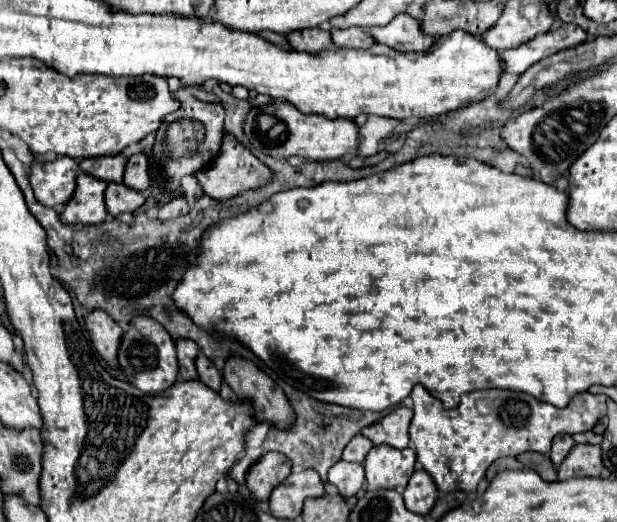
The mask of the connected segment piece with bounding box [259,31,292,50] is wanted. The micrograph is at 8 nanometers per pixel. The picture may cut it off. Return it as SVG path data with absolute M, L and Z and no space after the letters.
M262 31L259 35L275 45L281 46L286 50L292 50L284 35L273 33L271 31Z

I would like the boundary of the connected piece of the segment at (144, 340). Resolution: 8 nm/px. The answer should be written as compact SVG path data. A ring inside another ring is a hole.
M147 316L133 318L131 328L123 334L121 348L119 348L119 366L127 376L127 380L139 390L143 390L145 394L161 394L163 390L171 388L177 382L177 374L179 374L175 344L169 332L165 332L161 324L149 320Z

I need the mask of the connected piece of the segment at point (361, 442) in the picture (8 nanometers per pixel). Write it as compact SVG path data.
M357 434L357 436L345 446L345 450L343 450L343 460L349 460L349 462L363 462L371 446L373 446L373 444L371 444L369 438Z

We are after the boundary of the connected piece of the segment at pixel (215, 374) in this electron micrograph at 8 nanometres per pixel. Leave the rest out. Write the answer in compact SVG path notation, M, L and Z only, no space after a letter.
M199 352L199 356L197 356L197 372L199 372L199 378L201 378L203 384L207 384L211 390L219 392L221 374L219 374L219 370L213 366L213 362L203 352Z

